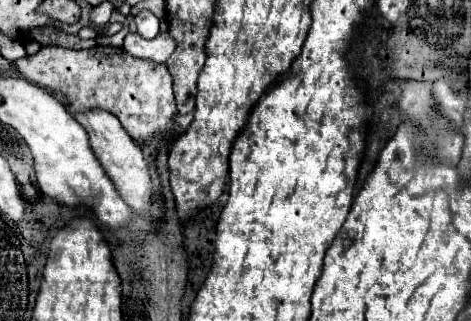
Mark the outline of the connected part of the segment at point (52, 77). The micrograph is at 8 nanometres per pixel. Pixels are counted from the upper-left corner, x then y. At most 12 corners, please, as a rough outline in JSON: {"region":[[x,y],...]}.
{"region":[[48,44],[16,60],[70,114],[112,112],[136,142],[170,130],[166,64]]}

